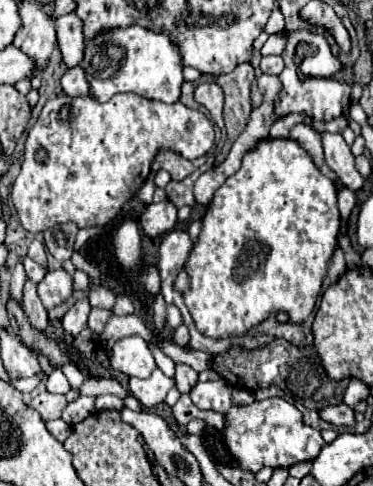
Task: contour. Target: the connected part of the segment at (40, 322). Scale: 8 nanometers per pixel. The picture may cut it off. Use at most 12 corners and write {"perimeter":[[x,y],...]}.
{"perimeter":[[36,283],[24,285],[22,307],[32,327],[44,331],[46,309],[38,297]]}

